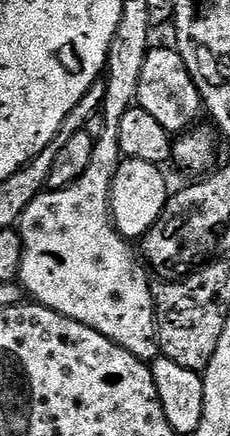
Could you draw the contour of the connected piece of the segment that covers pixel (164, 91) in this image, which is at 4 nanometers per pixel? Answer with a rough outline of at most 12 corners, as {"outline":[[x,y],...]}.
{"outline":[[150,47],[136,107],[171,134],[202,119],[176,47]]}

